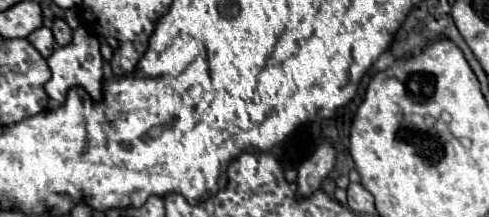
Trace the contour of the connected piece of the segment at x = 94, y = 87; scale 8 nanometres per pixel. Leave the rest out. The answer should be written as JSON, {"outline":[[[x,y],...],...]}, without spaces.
{"outline":[[[84,27],[74,29],[72,43],[54,49],[54,53],[46,61],[48,61],[48,67],[50,67],[50,73],[52,73],[50,81],[44,85],[50,99],[64,103],[66,91],[70,87],[84,87],[92,95],[92,99],[102,99],[100,87],[102,87],[102,65],[104,65],[104,61],[102,61],[102,55],[100,55],[98,39],[92,33],[88,33]]]}

